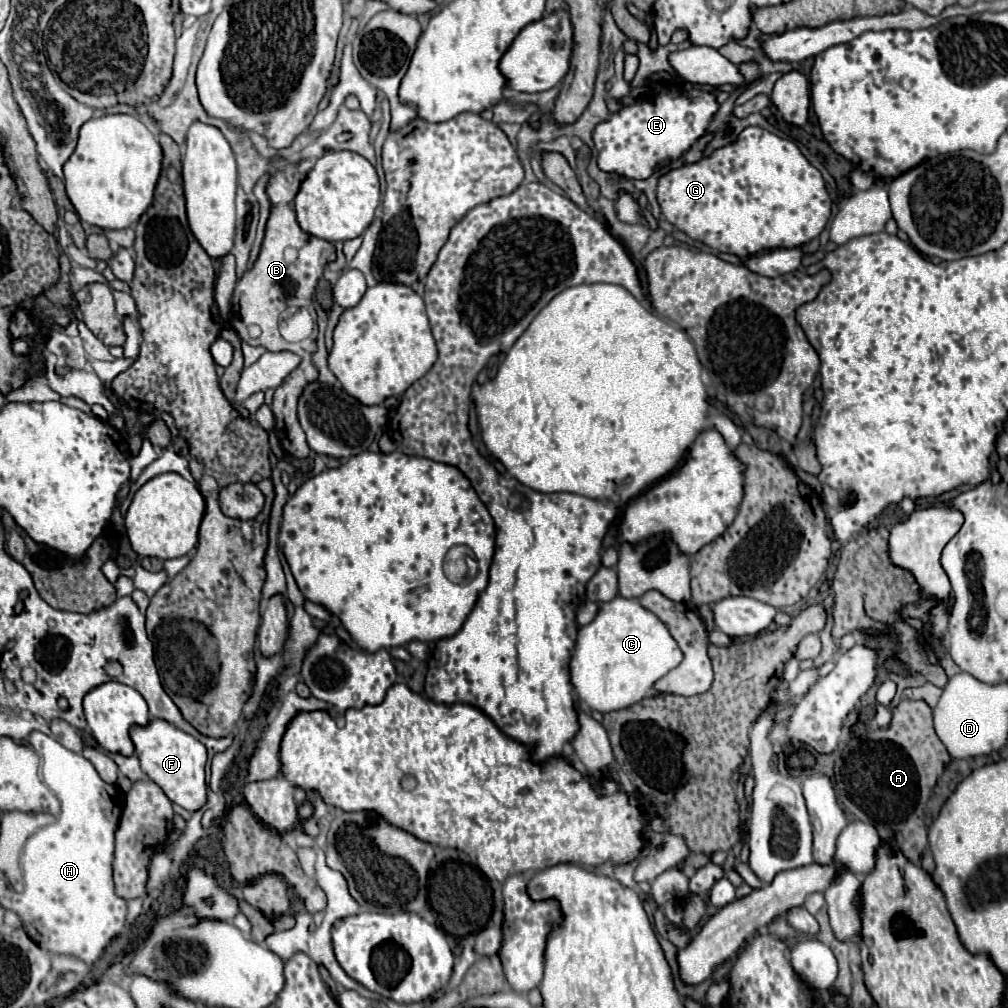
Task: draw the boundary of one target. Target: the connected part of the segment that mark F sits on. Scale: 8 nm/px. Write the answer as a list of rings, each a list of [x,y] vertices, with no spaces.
[[[151,720],[149,726],[135,726],[131,730],[131,740],[135,744],[135,754],[141,762],[143,772],[163,788],[167,798],[173,804],[183,806],[189,812],[197,812],[207,802],[207,782],[205,782],[205,764],[207,764],[207,748],[185,734],[183,730],[171,726],[165,720]]]

